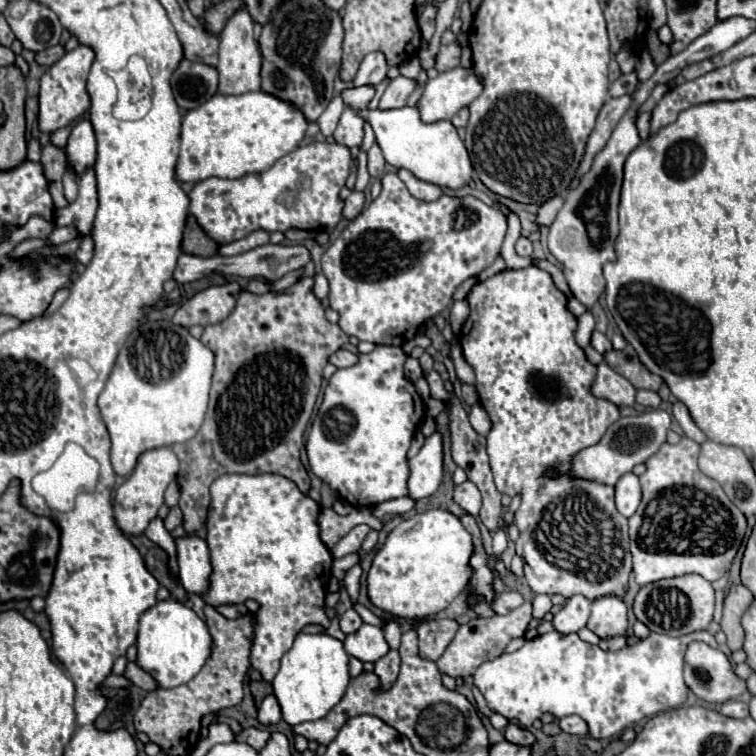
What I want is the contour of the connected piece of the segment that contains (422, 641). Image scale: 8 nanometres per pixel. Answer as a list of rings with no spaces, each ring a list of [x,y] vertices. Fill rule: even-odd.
[[[431,619],[417,627],[419,655],[429,661],[437,661],[455,637],[459,623],[455,619]]]

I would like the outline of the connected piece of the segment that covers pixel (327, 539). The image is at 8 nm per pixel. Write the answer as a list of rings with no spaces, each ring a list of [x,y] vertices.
[[[369,507],[353,509],[349,515],[341,517],[333,509],[321,509],[319,513],[319,525],[321,525],[321,541],[331,549],[341,537],[345,537],[355,525],[369,525],[375,531],[381,531],[383,521],[377,519]]]

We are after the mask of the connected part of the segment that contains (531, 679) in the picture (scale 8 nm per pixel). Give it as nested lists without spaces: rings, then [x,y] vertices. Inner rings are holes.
[[[551,631],[535,639],[529,639],[519,651],[503,653],[493,661],[483,663],[475,671],[473,679],[479,691],[483,693],[491,711],[497,711],[507,719],[515,719],[523,727],[531,727],[533,721],[539,719],[543,713],[553,713],[559,719],[567,715],[579,715],[587,721],[591,737],[613,739],[629,725],[645,717],[653,717],[661,711],[679,707],[685,701],[689,689],[683,683],[683,657],[691,641],[703,641],[707,645],[717,647],[715,637],[707,631],[697,631],[685,637],[649,633],[649,637],[641,639],[635,645],[625,645],[619,651],[603,651],[599,645],[589,645],[581,641],[575,633],[563,635],[563,633]]]

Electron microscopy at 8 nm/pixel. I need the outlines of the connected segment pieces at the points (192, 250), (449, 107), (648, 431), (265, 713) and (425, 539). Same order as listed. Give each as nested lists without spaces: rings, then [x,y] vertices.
[[[189,217],[185,225],[185,235],[183,235],[183,251],[189,255],[211,257],[217,253],[217,247],[219,245],[207,237],[207,233],[197,225],[197,221]]]
[[[457,67],[429,79],[421,101],[421,119],[425,123],[451,119],[461,107],[467,107],[483,89],[481,77],[473,67]]]
[[[661,409],[645,411],[635,417],[621,417],[607,429],[607,433],[597,445],[587,447],[575,455],[573,473],[577,477],[587,477],[605,485],[615,485],[621,475],[629,473],[635,465],[645,463],[665,443],[669,427],[671,427],[671,417]]]
[[[267,695],[259,707],[259,723],[269,727],[269,725],[275,725],[279,723],[281,719],[281,707],[279,707],[279,701],[275,695]]]
[[[429,509],[425,513],[413,515],[399,523],[387,537],[381,551],[377,551],[373,559],[373,567],[367,577],[369,599],[375,607],[401,617],[401,619],[415,619],[415,617],[433,617],[443,611],[471,581],[473,569],[469,559],[473,555],[473,535],[461,525],[459,517],[443,511],[443,509]]]

